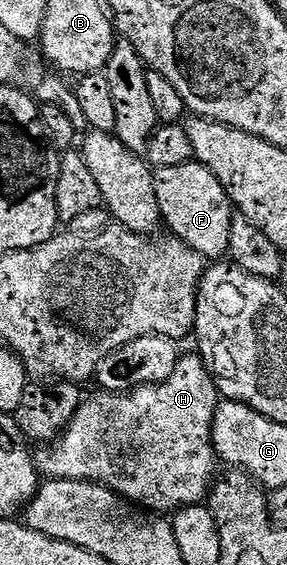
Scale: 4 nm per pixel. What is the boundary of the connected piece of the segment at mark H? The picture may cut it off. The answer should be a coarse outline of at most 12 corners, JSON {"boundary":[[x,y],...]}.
{"boundary":[[201,357],[88,399],[50,480],[197,507],[215,481],[220,401]]}

